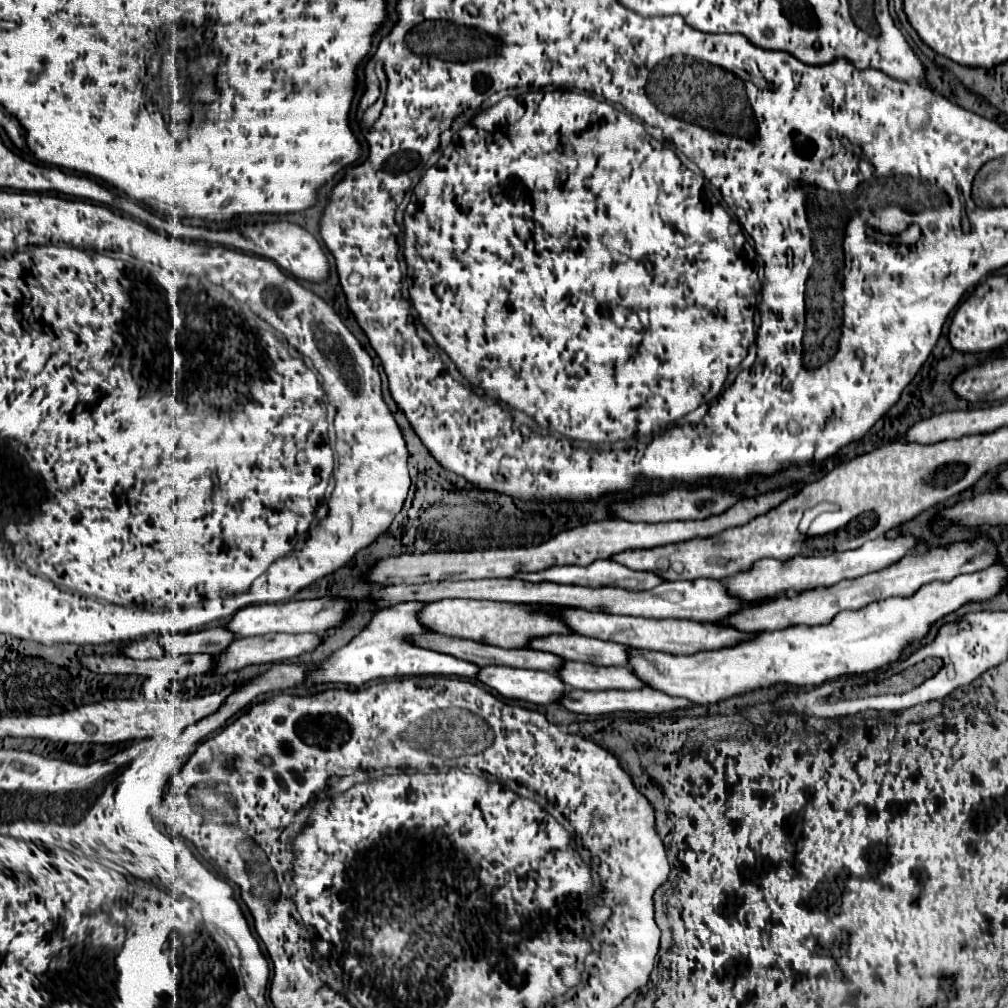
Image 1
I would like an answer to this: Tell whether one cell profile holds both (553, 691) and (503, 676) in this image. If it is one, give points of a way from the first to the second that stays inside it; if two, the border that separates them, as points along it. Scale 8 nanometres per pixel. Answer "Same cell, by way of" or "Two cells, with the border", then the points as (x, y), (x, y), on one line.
Same cell, by way of (548, 689), (514, 687)

